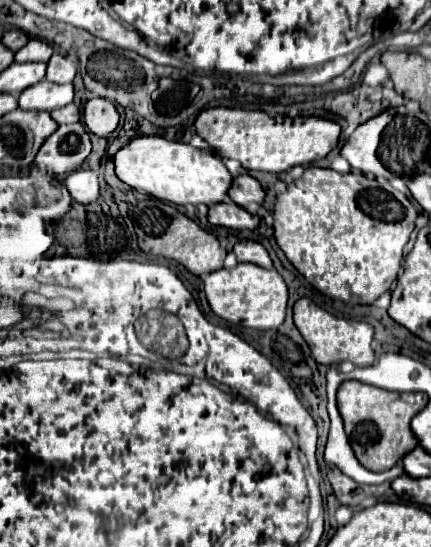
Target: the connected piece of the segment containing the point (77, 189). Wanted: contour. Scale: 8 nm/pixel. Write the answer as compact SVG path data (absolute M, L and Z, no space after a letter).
M76 170L64 180L70 196L78 204L92 204L98 198L98 176L94 170Z

